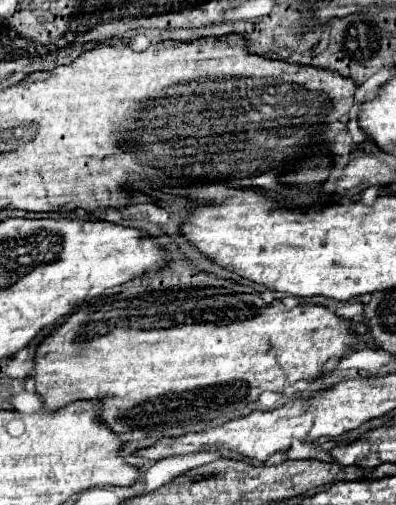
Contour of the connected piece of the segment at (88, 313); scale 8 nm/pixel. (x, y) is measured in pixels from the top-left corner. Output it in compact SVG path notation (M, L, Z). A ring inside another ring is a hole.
M147 284L141 286L121 286L121 290L113 296L107 296L105 300L91 300L79 304L79 308L55 330L51 330L39 344L35 354L35 368L31 372L31 378L35 380L35 392L43 400L47 410L59 410L69 402L75 400L101 400L101 420L117 434L133 432L133 430L149 430L149 432L171 432L171 436L185 434L185 432L197 432L209 426L221 426L227 420L233 420L233 416L241 416L241 408L251 406L257 396L265 390L283 392L289 384L295 384L299 380L317 380L321 376L321 366L331 358L341 358L355 340L355 334L349 332L349 320L339 322L339 318L323 306L295 306L293 310L287 310L281 302L265 304L257 294L235 294L227 288L179 288L171 286L165 290L153 290Z

